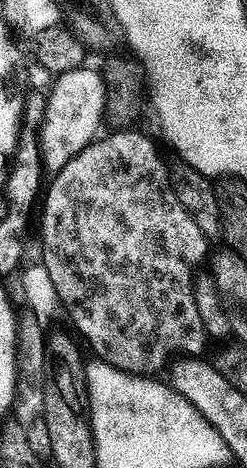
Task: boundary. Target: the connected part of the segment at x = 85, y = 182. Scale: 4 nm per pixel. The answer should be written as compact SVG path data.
M111 131L113 133L109 134L108 137L100 136L95 139L91 144L85 146L83 150L80 151L75 157L69 159L69 163L66 163L65 167L61 167L59 173L54 174L50 178L49 184L45 189L45 196L41 201L41 209L43 205L43 222L39 225L39 233L43 236L43 256L41 256L42 265L47 271L49 271L49 276L53 281L53 287L56 288L56 294L59 297L59 304L65 310L67 308L67 313L71 316L71 321L75 324L74 332L78 334L80 338L85 342L87 340L87 345L92 349L94 356L98 360L109 363L113 367L120 369L125 373L134 373L136 375L155 375L158 369L166 370L168 368L169 362L176 355L199 355L202 354L203 341L205 342L205 334L203 332L203 324L201 323L201 315L197 315L197 303L193 303L193 287L195 286L195 278L197 276L197 270L199 264L204 264L205 258L208 256L209 248L207 249L207 241L209 241L208 234L201 231L201 227L197 227L197 223L193 223L193 219L189 215L189 211L185 211L185 207L181 207L181 203L177 199L175 194L175 186L171 184L171 174L169 172L169 165L163 162L163 157L161 154L155 150L155 145L146 137L143 133L131 133L135 131Z

